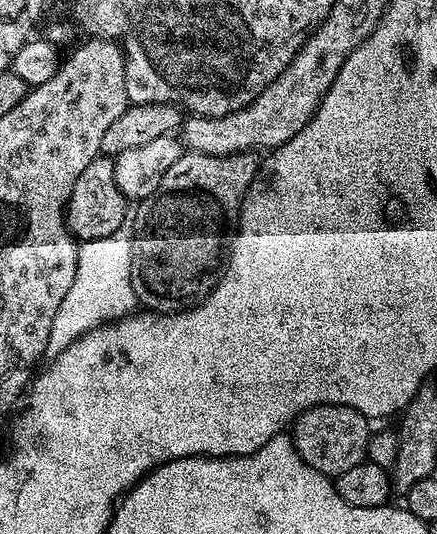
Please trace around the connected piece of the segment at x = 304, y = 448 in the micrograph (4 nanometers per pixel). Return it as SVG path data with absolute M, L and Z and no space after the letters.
M319 405L300 415L291 427L291 438L297 451L310 467L323 474L336 477L366 462L371 436L371 421L354 407Z

